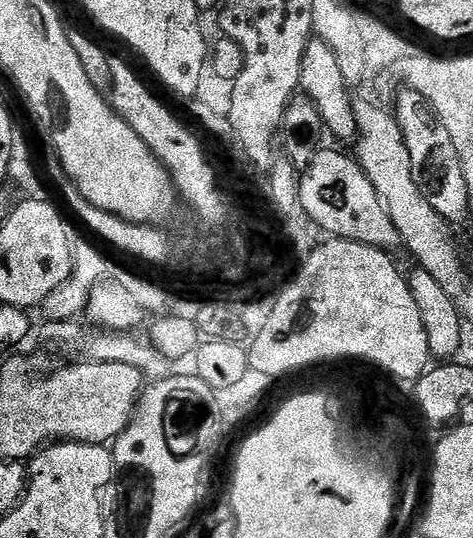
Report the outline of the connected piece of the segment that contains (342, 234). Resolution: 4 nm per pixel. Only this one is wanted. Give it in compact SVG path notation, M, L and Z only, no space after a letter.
M318 149L299 178L299 196L310 221L334 239L358 241L386 251L400 247L395 224L356 159L335 150Z

